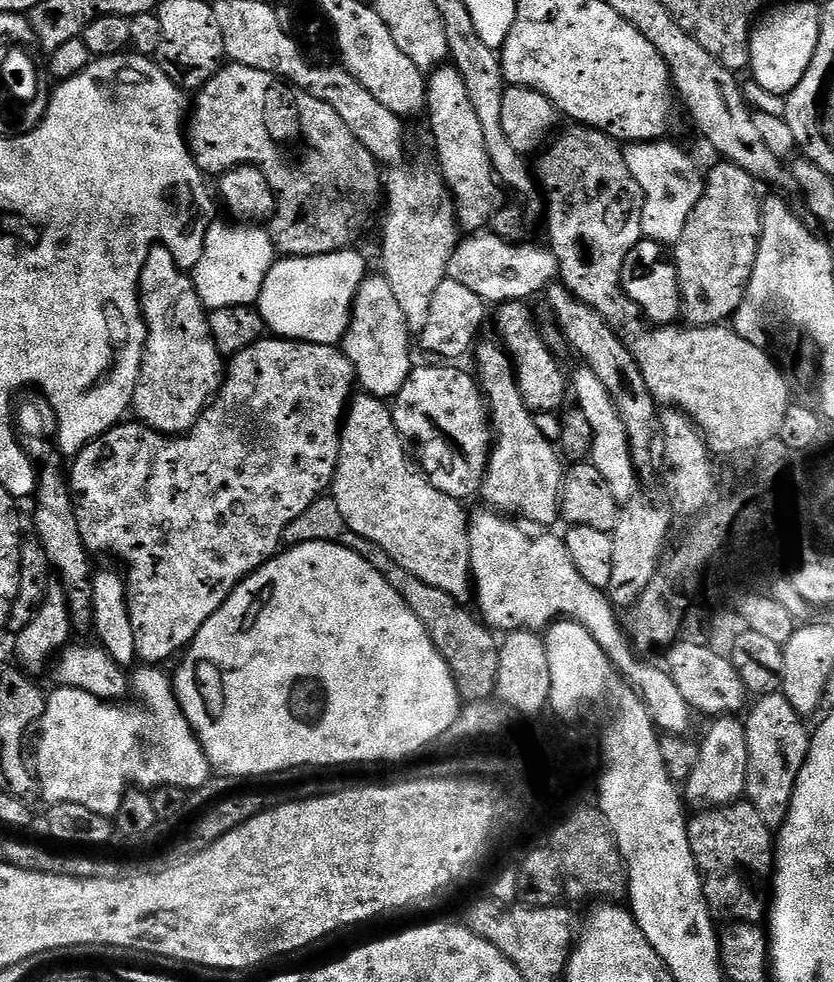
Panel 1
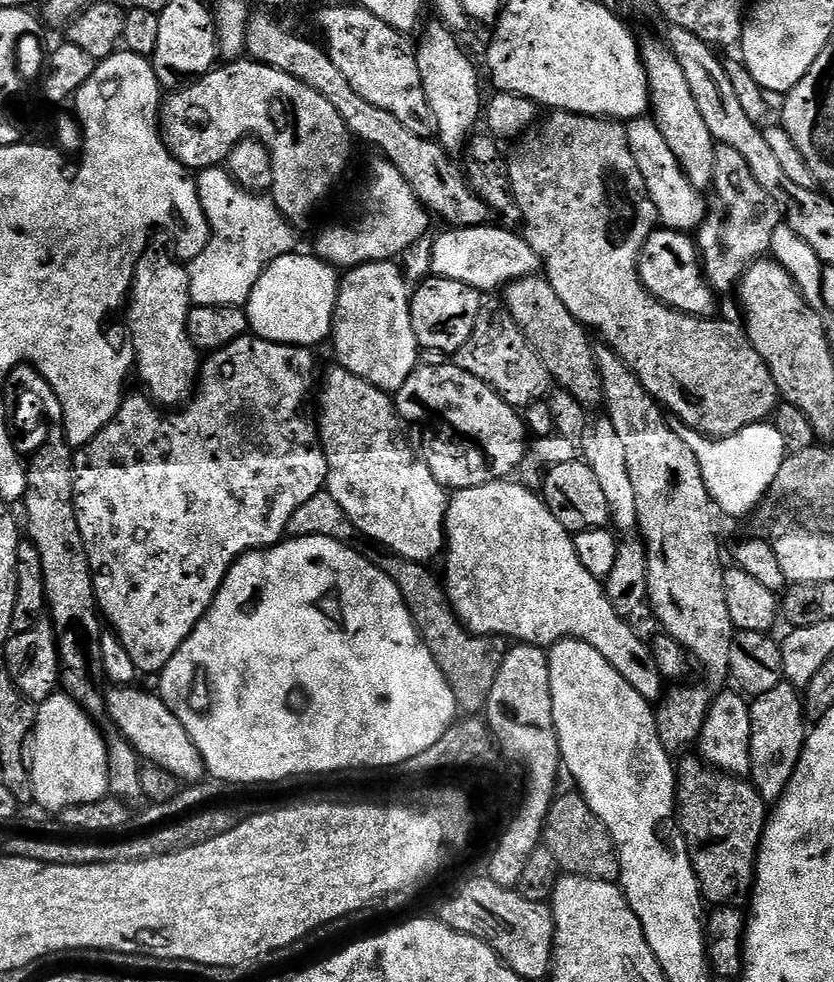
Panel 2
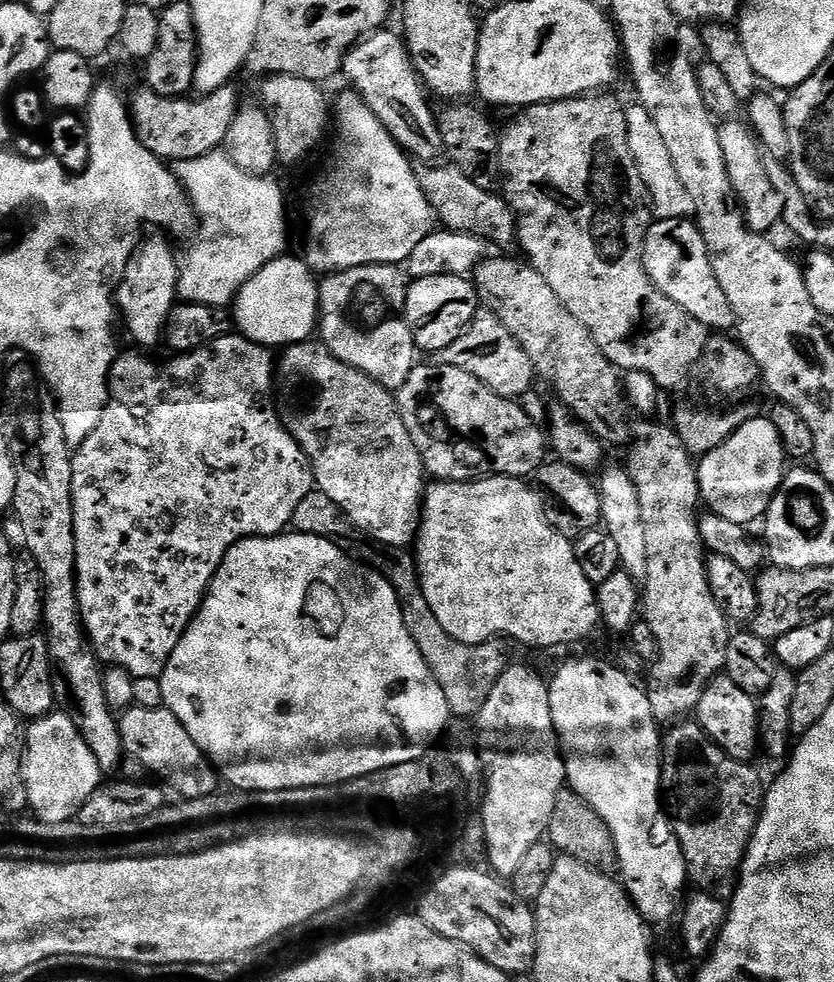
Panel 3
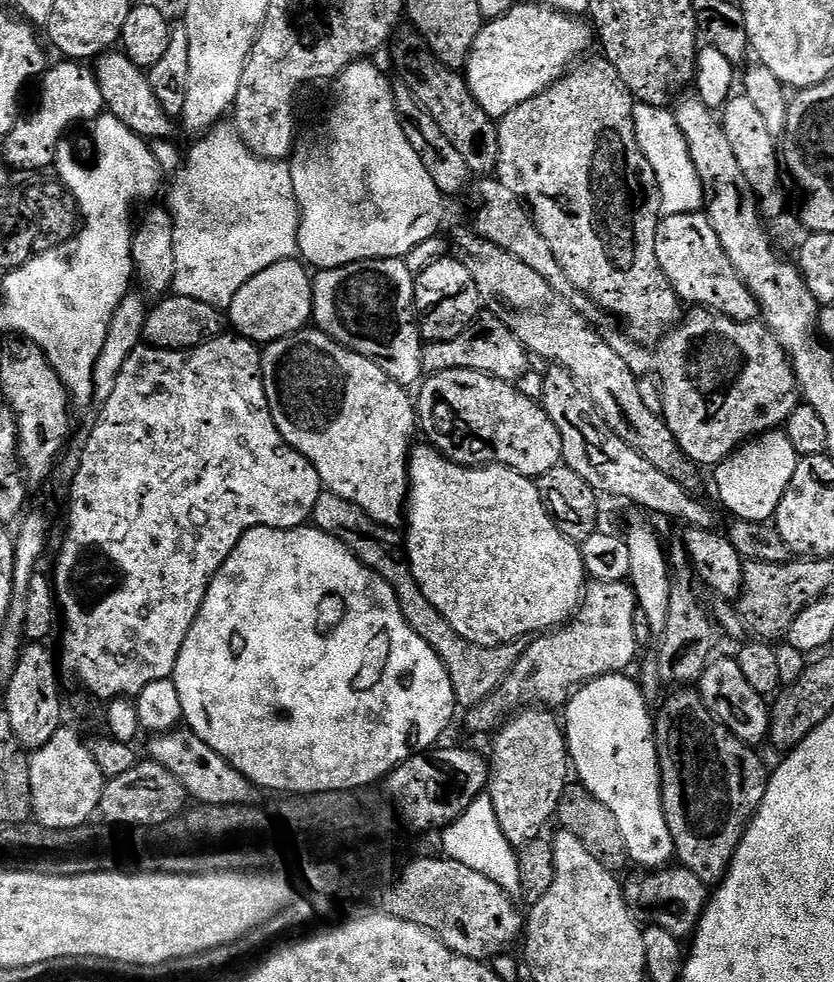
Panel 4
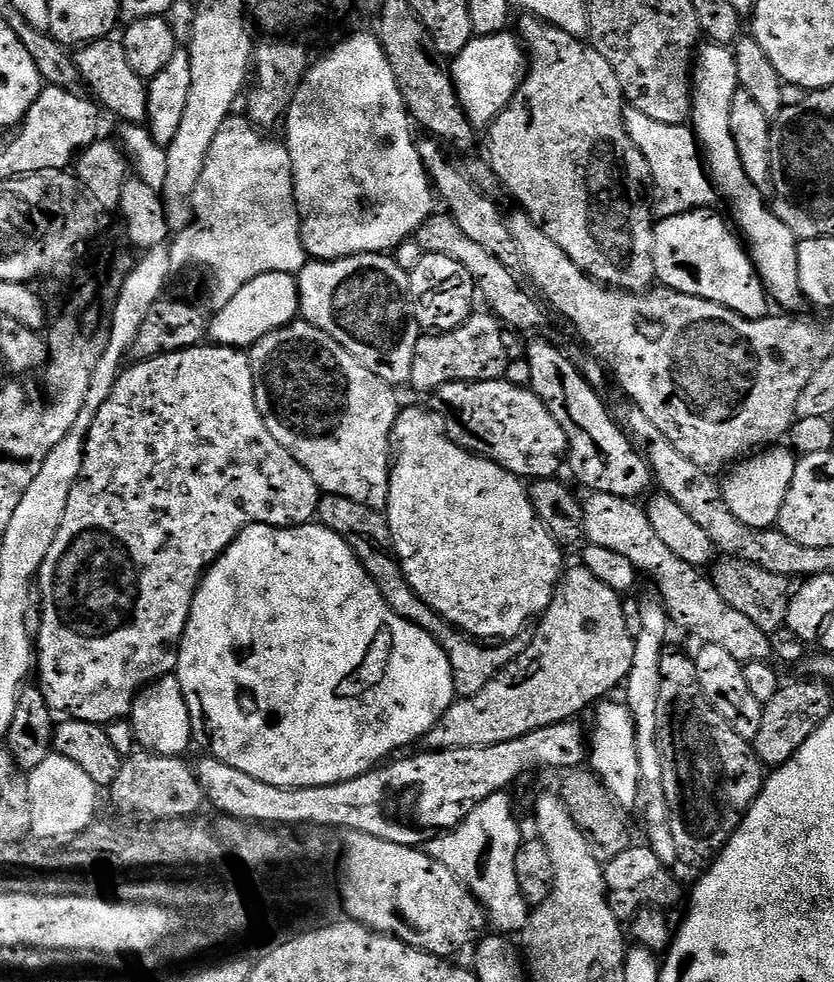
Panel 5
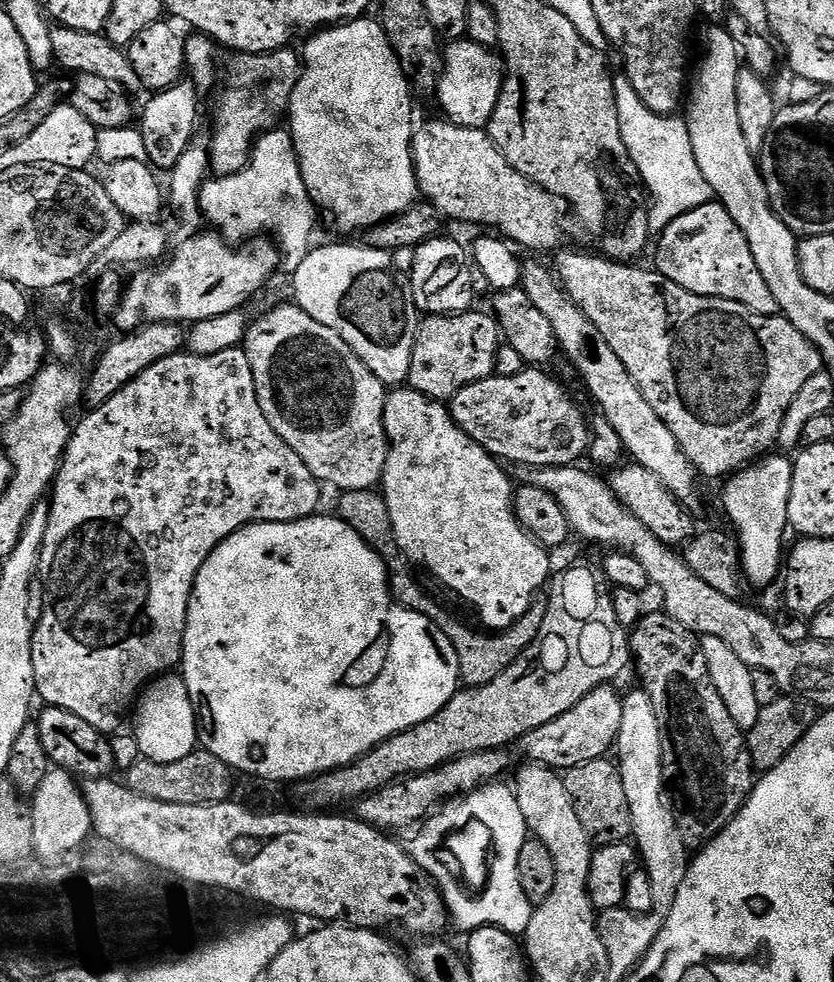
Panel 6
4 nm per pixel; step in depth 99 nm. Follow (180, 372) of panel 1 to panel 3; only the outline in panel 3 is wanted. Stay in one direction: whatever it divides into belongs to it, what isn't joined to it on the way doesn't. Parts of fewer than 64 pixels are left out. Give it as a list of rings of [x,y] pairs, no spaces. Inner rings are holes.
[[[160,236],[141,239],[136,246],[136,253],[130,258],[126,270],[122,274],[114,299],[118,305],[119,315],[124,316],[124,324],[128,332],[137,340],[139,347],[152,350],[156,343],[164,340],[164,328],[172,309],[178,303],[180,291],[180,266],[178,256],[172,253],[172,248]]]

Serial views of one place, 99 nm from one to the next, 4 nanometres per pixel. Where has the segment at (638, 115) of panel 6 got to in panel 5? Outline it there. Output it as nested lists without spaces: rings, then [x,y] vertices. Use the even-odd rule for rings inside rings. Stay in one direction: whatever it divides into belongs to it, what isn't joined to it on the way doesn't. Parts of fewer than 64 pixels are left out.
[[[631,106],[624,109],[624,121],[634,146],[638,146],[650,166],[652,184],[655,191],[656,188],[660,191],[660,200],[664,203],[664,216],[704,210],[718,200],[718,193],[705,169],[702,153],[691,127],[682,124],[666,126],[666,122],[654,122],[654,118]]]

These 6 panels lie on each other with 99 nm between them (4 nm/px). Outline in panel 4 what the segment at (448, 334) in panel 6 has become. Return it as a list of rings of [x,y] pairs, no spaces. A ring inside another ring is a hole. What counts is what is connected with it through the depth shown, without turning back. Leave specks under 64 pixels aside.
[[[481,314],[473,320],[471,326],[458,334],[458,338],[434,340],[423,345],[420,353],[420,366],[425,373],[441,372],[442,370],[474,370],[495,380],[515,382],[522,373],[529,371],[530,353],[510,334],[504,323],[491,314]]]

